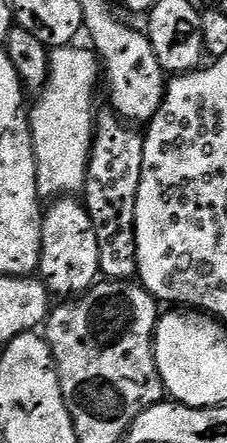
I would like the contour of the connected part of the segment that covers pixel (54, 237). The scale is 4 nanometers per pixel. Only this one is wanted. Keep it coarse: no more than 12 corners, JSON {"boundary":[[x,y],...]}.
{"boundary":[[84,201],[44,211],[39,277],[72,300],[98,281],[99,236]]}

